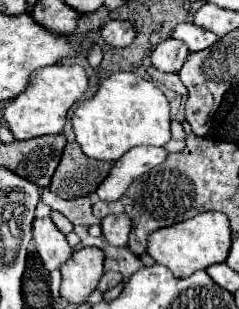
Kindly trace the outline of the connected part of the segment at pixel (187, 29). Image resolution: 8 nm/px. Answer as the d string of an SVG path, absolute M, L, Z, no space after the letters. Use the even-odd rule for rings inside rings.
M182 23L176 25L176 29L172 31L174 39L182 39L190 51L200 51L206 49L210 45L214 45L218 41L218 37L212 31L202 31L202 27L194 25L194 23Z

